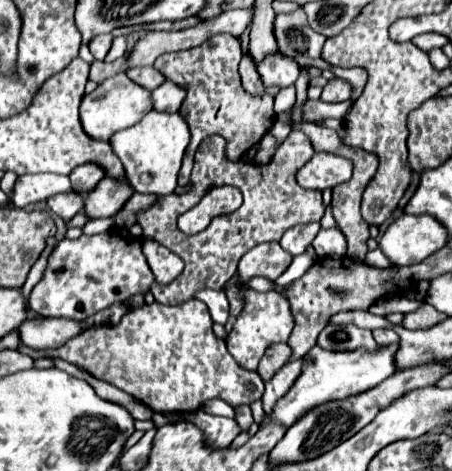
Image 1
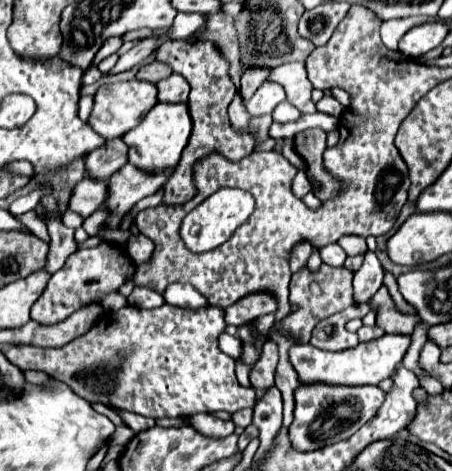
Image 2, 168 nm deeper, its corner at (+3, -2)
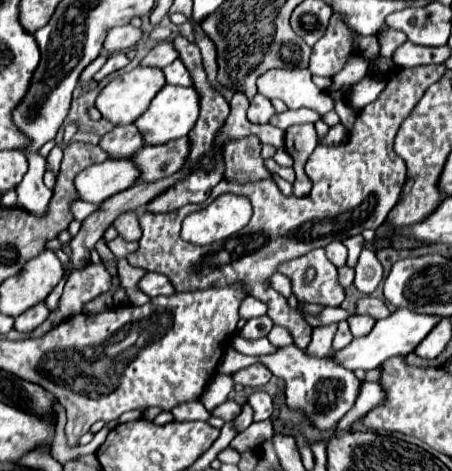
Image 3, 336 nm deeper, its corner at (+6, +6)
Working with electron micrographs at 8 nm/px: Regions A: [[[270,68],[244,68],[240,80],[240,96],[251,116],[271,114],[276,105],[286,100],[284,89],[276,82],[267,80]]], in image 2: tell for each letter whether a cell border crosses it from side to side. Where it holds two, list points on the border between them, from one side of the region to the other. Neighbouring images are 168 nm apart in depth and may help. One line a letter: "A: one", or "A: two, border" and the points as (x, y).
A: two, border (266, 80), (254, 91), (245, 101)

